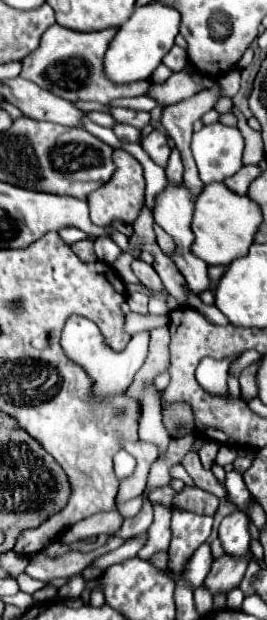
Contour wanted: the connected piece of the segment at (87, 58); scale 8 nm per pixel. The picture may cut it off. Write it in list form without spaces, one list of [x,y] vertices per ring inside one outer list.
[[[55,23],[43,33],[41,45],[21,61],[23,63],[21,77],[69,101],[81,99],[81,101],[97,101],[101,105],[109,105],[111,101],[121,99],[121,97],[147,95],[151,81],[135,81],[135,83],[119,85],[105,77],[103,57],[115,33],[117,33],[115,27],[105,29],[105,31],[95,31],[95,33],[79,33]]]

